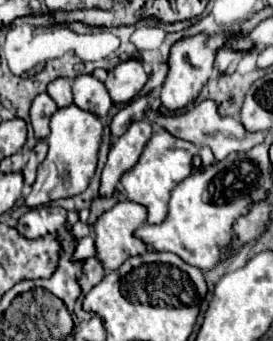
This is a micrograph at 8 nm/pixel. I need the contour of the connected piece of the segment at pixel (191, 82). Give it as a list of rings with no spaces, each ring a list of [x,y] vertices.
[[[216,34],[216,36],[192,36],[192,38],[184,38],[178,44],[172,46],[170,52],[170,72],[162,84],[160,90],[160,102],[166,110],[176,112],[182,110],[186,104],[194,102],[202,90],[202,86],[208,82],[212,70],[214,70],[214,50],[218,50],[218,46],[224,46],[224,36]]]

